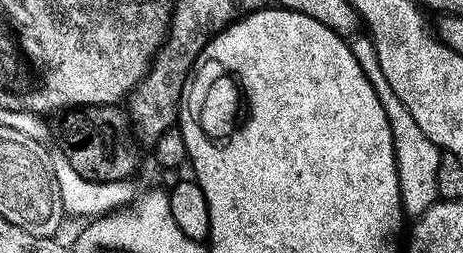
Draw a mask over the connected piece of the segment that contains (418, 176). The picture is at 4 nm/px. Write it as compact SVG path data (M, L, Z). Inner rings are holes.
M357 33L351 36L350 46L358 65L362 65L362 73L366 73L370 85L374 85L378 101L382 101L382 109L386 109L386 117L390 121L390 129L394 137L396 169L400 182L400 205L403 214L419 217L423 211L430 209L430 205L437 202L438 199L438 161L440 160L441 148L436 147L434 141L430 141L430 137L426 137L426 133L422 133L422 129L418 129L418 121L414 121L414 117L410 117L410 109L406 109L406 105L402 105L402 101L398 101L398 93L394 93L394 89L390 89L390 81L386 81L386 76L382 73L382 65L378 65L378 55L367 34Z

